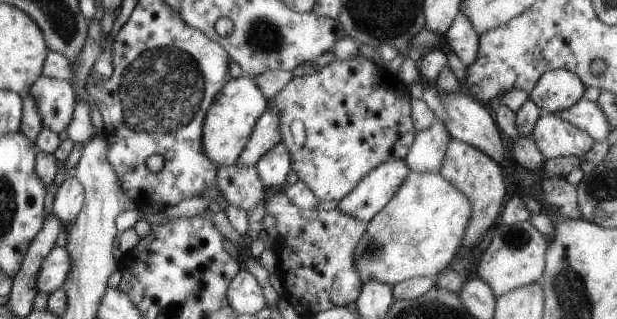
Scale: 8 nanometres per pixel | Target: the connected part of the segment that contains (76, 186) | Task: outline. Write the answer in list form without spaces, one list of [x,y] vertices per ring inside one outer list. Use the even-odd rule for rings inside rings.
[[[66,177],[63,184],[57,189],[53,212],[65,224],[71,224],[79,216],[85,202],[83,185],[76,177]]]

